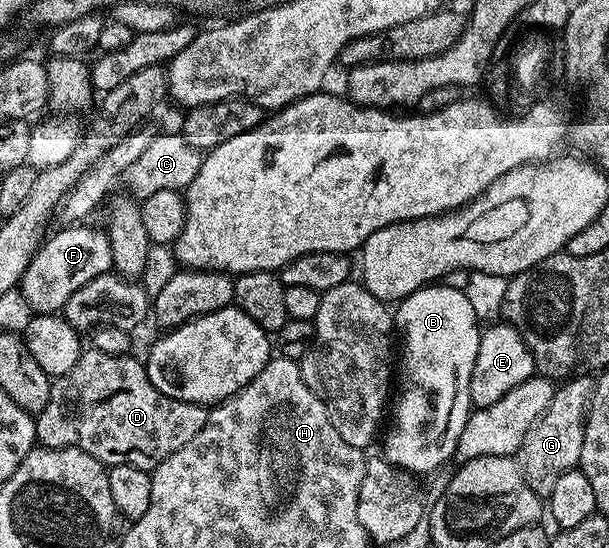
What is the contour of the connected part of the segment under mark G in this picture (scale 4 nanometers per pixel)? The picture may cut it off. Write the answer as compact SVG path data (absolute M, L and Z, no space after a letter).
M575 376L564 381L558 387L545 412L529 428L525 440L521 444L517 461L519 471L523 474L525 484L533 488L533 492L540 496L549 496L557 480L565 476L565 472L576 469L579 466L581 456L581 444L583 443L583 423L587 417L589 395L593 386L583 376Z

